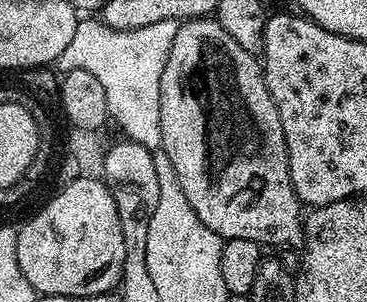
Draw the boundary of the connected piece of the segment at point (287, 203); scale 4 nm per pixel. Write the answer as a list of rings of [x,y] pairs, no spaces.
[[[188,19],[179,26],[177,34],[174,37],[173,46],[170,47],[169,58],[166,59],[165,70],[162,71],[161,77],[161,143],[159,148],[166,154],[170,155],[170,164],[174,167],[174,175],[178,175],[178,183],[182,187],[182,195],[186,195],[186,199],[190,199],[190,207],[194,207],[194,215],[198,215],[198,219],[202,219],[202,223],[206,223],[206,227],[210,227],[210,231],[214,231],[222,239],[250,239],[254,243],[258,243],[262,247],[268,245],[297,245],[297,247],[305,244],[304,239],[304,222],[305,218],[300,217],[300,209],[302,203],[298,199],[298,195],[294,191],[294,183],[290,179],[290,159],[286,151],[286,135],[282,135],[282,119],[278,115],[278,107],[274,103],[274,99],[270,95],[270,91],[264,82],[264,70],[261,62],[258,60],[257,54],[250,51],[242,51],[242,47],[238,47],[238,43],[234,43],[234,39],[230,39],[230,35],[226,35],[226,31],[222,31],[222,27],[214,19]]]

